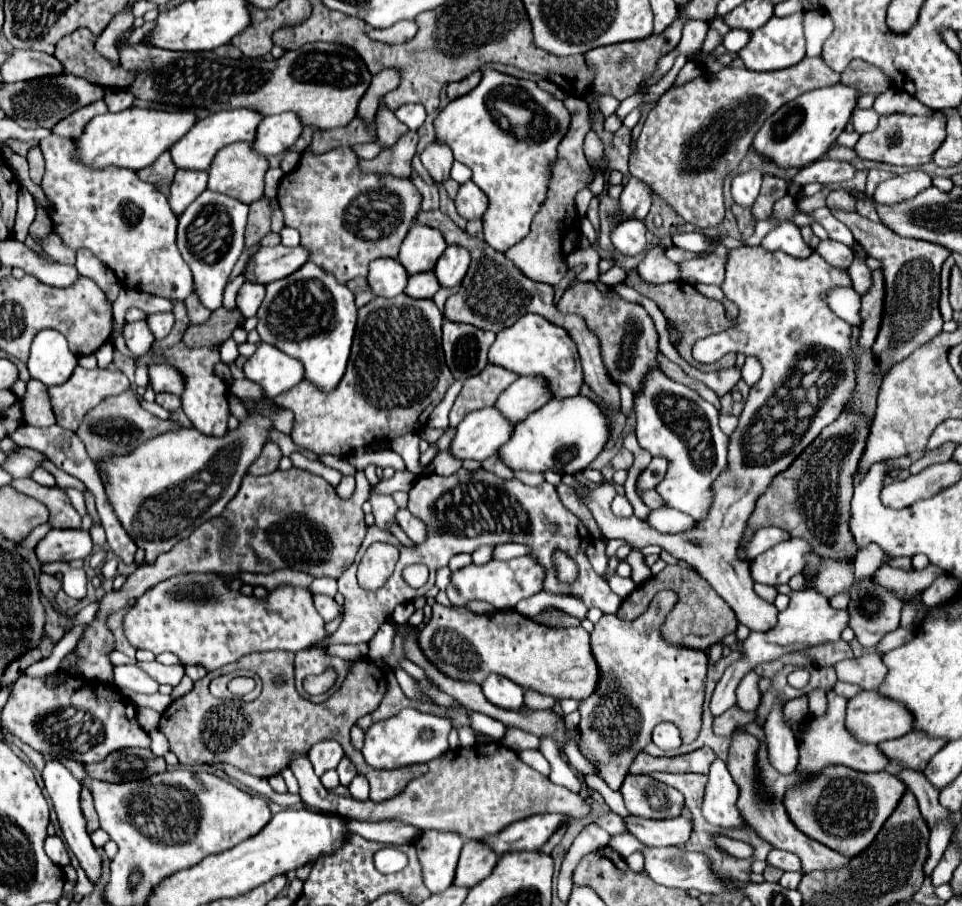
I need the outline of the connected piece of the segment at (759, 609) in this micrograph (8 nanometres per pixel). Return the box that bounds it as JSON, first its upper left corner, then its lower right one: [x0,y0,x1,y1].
[582,247,854,631]

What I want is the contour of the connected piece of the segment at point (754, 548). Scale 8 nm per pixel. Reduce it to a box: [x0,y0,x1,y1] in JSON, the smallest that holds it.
[746,527,790,561]

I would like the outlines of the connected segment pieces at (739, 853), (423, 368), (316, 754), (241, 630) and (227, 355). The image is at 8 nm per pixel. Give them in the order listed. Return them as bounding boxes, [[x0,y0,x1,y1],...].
[[714,835,754,858],[272,293,454,455],[310,741,344,777],[124,573,326,671],[220,339,238,363]]

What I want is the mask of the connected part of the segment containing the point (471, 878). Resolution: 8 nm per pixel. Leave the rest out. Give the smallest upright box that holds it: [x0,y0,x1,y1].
[452,841,498,889]

